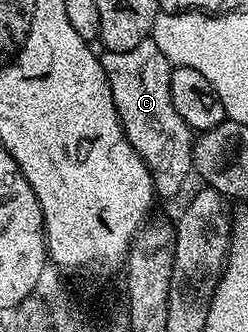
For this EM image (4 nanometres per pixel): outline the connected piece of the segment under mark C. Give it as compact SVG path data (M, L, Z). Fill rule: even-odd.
M153 38L141 41L136 48L129 49L128 52L112 53L103 51L100 56L102 67L104 68L106 79L112 90L113 103L116 104L117 114L121 118L122 127L128 136L129 143L142 159L145 166L153 176L154 186L157 195L162 199L172 198L179 194L188 176L193 173L194 134L190 126L184 123L180 114L173 107L171 96L171 72L173 66L164 52L160 51Z

